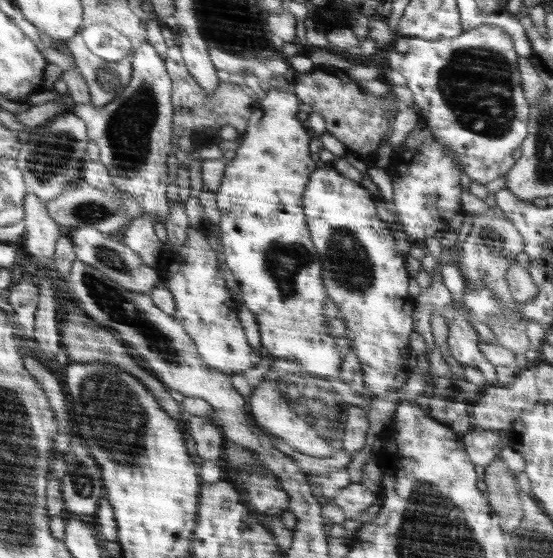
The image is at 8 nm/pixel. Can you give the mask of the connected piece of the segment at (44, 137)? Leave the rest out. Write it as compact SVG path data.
M71 112L62 113L47 124L30 129L30 138L26 146L19 147L16 165L22 173L27 191L36 195L43 203L56 198L73 182L82 179L82 164L88 156L86 123Z

